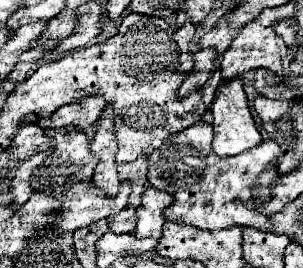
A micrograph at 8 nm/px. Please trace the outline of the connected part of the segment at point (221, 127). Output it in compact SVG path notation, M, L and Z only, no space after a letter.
M234 77L226 83L222 83L222 87L218 87L216 95L214 95L214 101L210 105L210 111L214 115L214 151L220 155L220 157L230 157L230 155L238 155L246 149L252 149L256 145L262 143L262 137L256 129L256 123L250 115L250 109L248 109L248 101L246 101L246 93L242 89L242 79L240 77Z

